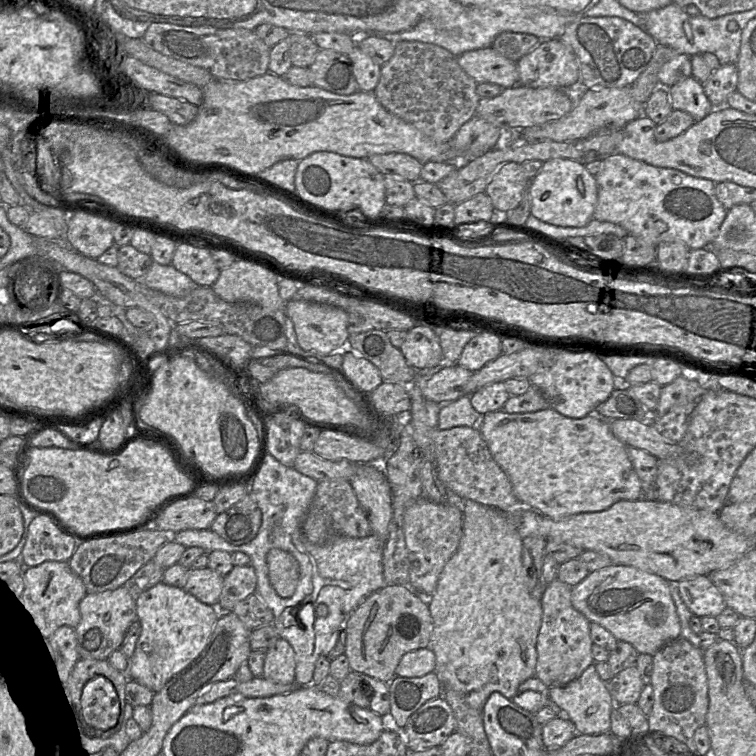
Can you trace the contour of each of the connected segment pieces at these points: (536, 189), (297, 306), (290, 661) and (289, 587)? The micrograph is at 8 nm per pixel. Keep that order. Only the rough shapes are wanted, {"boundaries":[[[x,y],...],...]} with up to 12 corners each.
{"boundaries":[[[570,159],[543,162],[530,215],[559,227],[593,219],[595,177]],[[290,300],[299,346],[329,355],[349,340],[348,314]],[[279,637],[265,651],[262,677],[296,684],[295,651]],[[282,549],[266,557],[272,587],[290,598],[298,585],[296,558]]]}

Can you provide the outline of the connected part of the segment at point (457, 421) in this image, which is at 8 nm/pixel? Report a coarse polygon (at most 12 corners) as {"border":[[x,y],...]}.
{"border":[[470,396],[442,405],[438,430],[476,427],[479,414]]}

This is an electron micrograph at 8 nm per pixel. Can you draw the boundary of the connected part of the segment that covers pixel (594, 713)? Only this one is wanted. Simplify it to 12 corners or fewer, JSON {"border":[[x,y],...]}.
{"border":[[595,669],[548,688],[579,734],[610,732],[613,698]]}

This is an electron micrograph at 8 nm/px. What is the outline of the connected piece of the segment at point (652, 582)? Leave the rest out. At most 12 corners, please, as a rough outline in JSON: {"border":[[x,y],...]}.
{"border":[[611,565],[571,602],[639,654],[681,636],[670,582]]}

